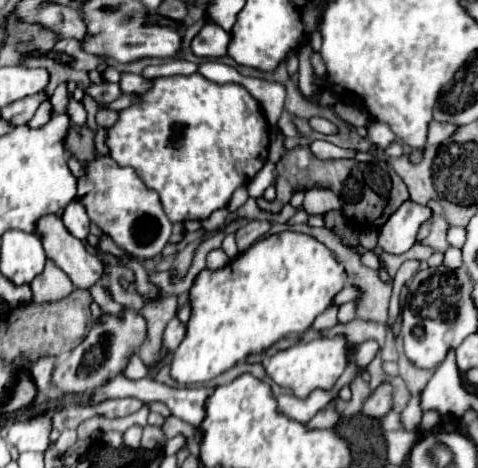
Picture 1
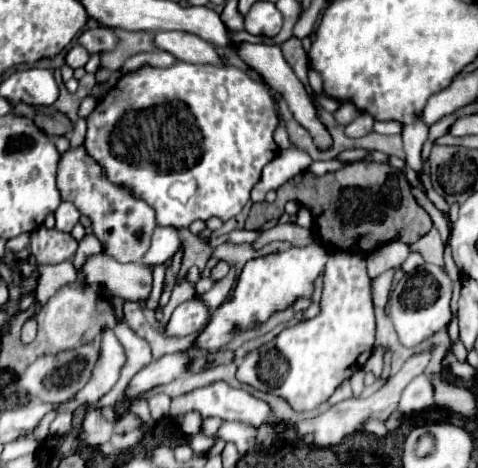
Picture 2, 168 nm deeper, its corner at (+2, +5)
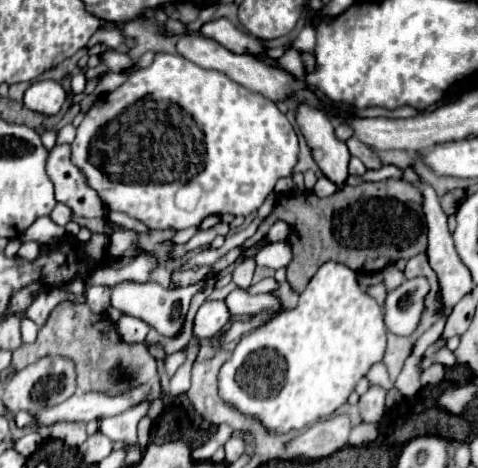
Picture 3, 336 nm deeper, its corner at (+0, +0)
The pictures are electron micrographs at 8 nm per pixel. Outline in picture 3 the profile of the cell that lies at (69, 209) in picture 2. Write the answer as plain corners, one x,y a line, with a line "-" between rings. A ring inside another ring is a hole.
56,204
54,206
54,210
50,212
50,218
58,224
58,226
66,226
68,222
70,222
70,218
72,218
72,210
66,206
66,204

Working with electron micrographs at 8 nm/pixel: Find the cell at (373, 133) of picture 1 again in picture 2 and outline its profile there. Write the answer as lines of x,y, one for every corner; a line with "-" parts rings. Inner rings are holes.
360,113
350,125
346,125
344,133
348,137
364,137
364,135
372,133
372,127
374,127
374,117
368,113

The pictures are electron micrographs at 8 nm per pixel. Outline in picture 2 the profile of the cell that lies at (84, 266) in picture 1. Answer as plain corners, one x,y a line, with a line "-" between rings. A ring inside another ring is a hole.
96,253
78,269
78,281
104,285
116,297
140,301
150,295
152,271
144,263
120,263
106,253

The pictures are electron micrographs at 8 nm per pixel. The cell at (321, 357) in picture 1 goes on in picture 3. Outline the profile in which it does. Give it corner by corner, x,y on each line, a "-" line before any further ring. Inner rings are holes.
326,262
300,294
296,308
280,312
276,318
238,340
230,358
220,368
218,396
240,414
258,420
270,434
288,434
290,430
302,430
332,416
346,404
358,380
366,376
374,364
382,362
384,352
386,326
382,308
372,296
360,290
354,270
338,262

